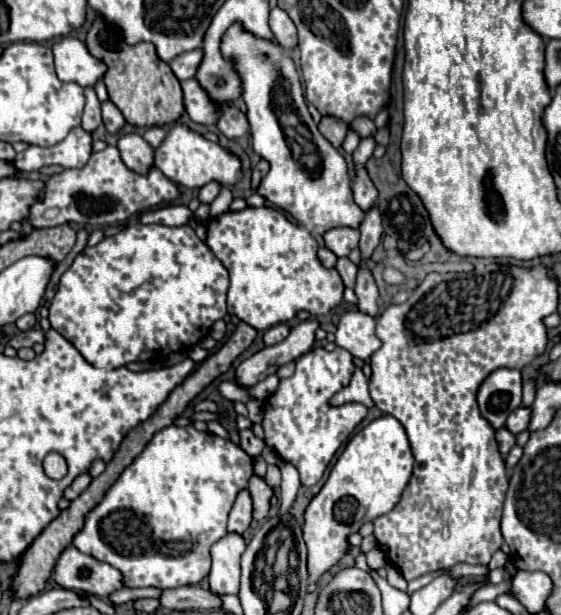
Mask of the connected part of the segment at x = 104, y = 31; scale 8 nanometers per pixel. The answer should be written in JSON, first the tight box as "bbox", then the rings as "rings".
{"bbox":[85,16,185,126],"rings":[[[97,16],[97,20],[93,22],[93,26],[87,32],[87,40],[85,40],[89,52],[103,60],[107,64],[107,74],[103,76],[103,82],[109,90],[109,100],[121,110],[121,114],[125,116],[125,120],[131,126],[165,126],[165,124],[173,124],[177,122],[183,114],[185,114],[185,104],[183,104],[183,94],[181,94],[181,84],[175,78],[173,70],[169,70],[169,64],[161,62],[155,54],[155,48],[149,42],[139,42],[139,44],[125,44],[123,36],[119,32],[117,26],[107,24],[103,18]]]}

